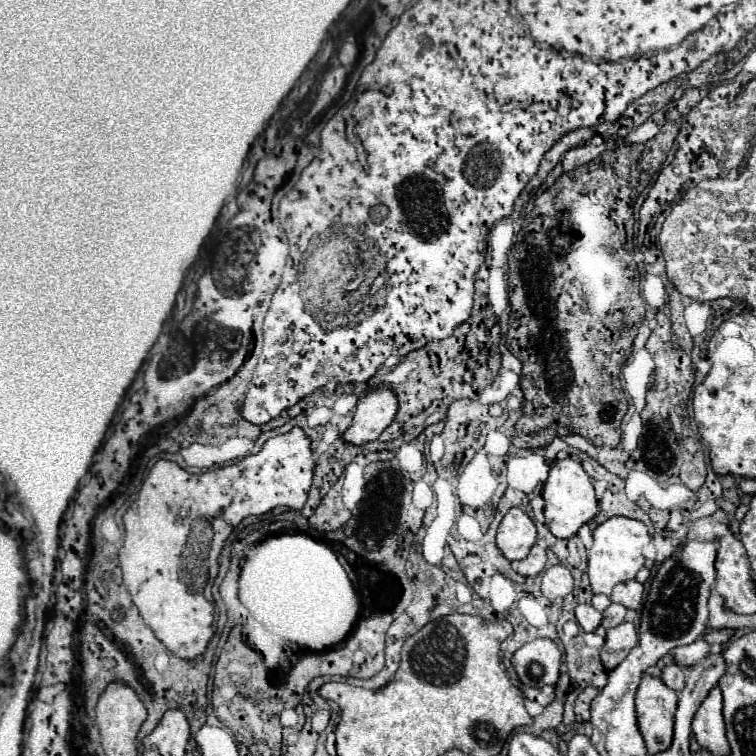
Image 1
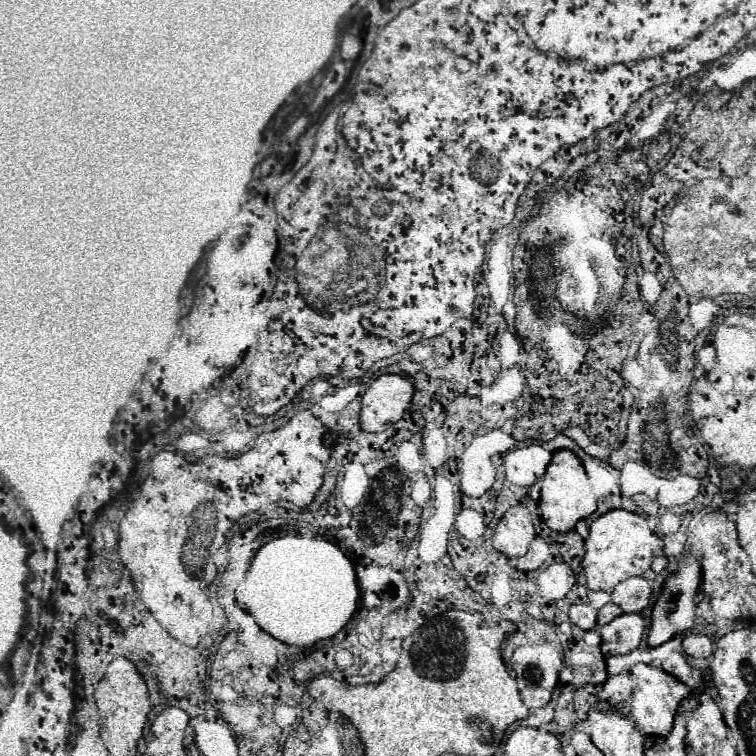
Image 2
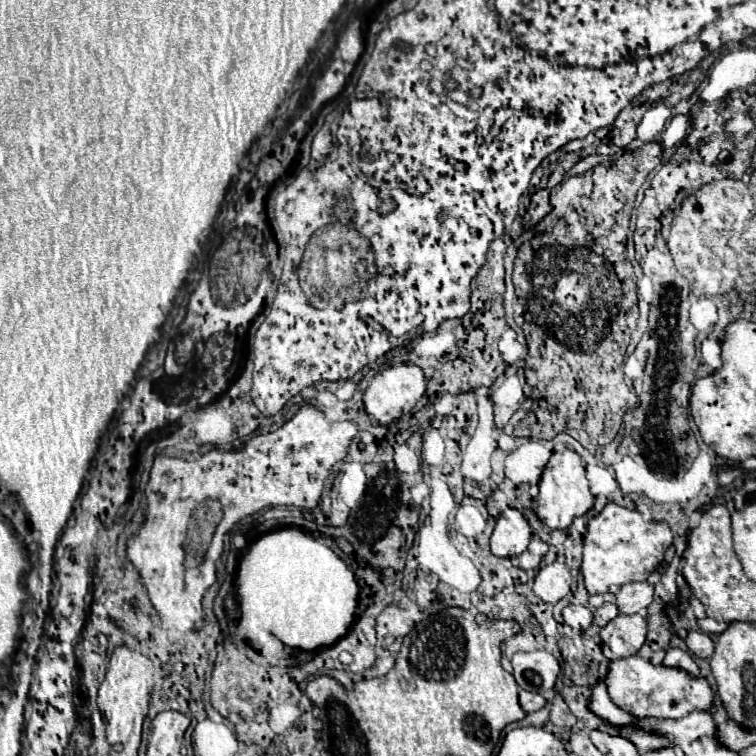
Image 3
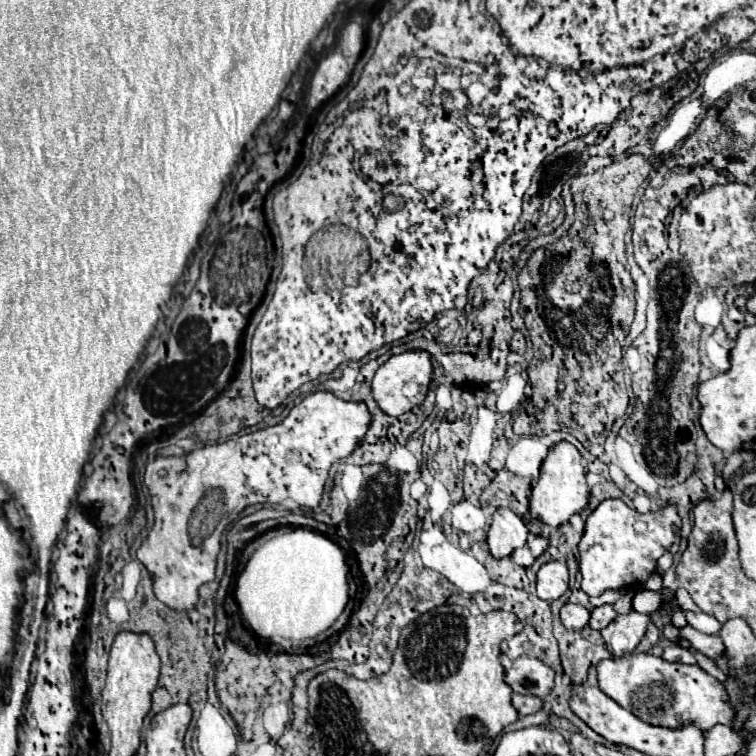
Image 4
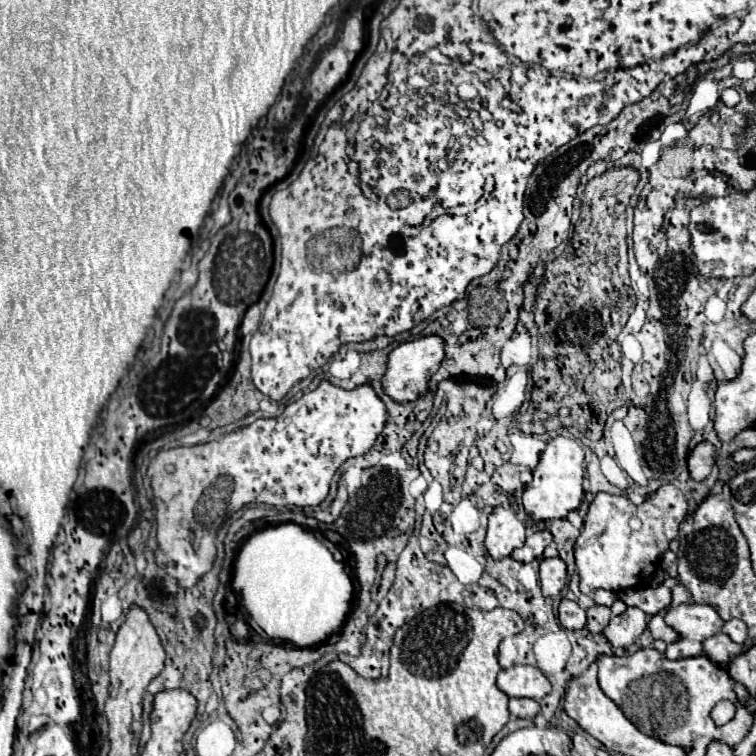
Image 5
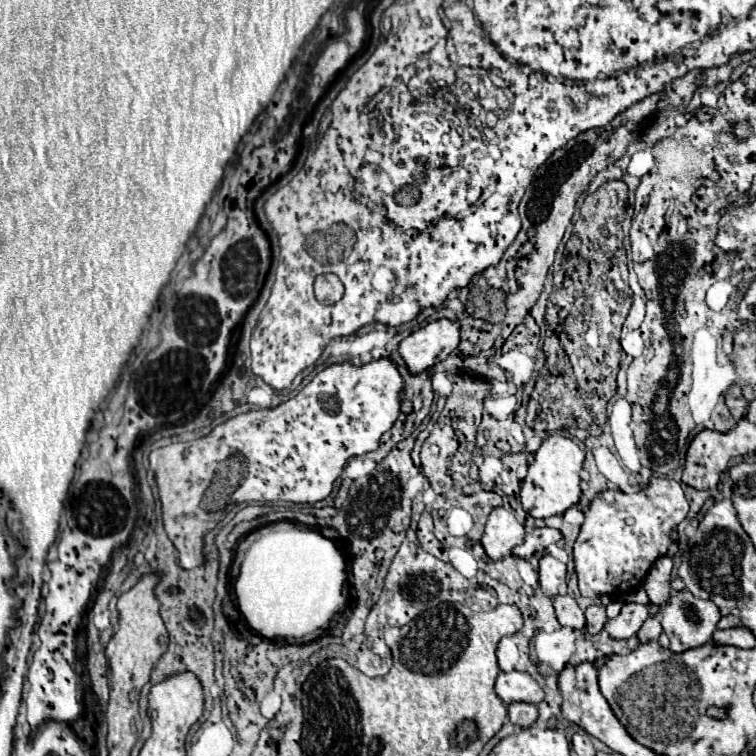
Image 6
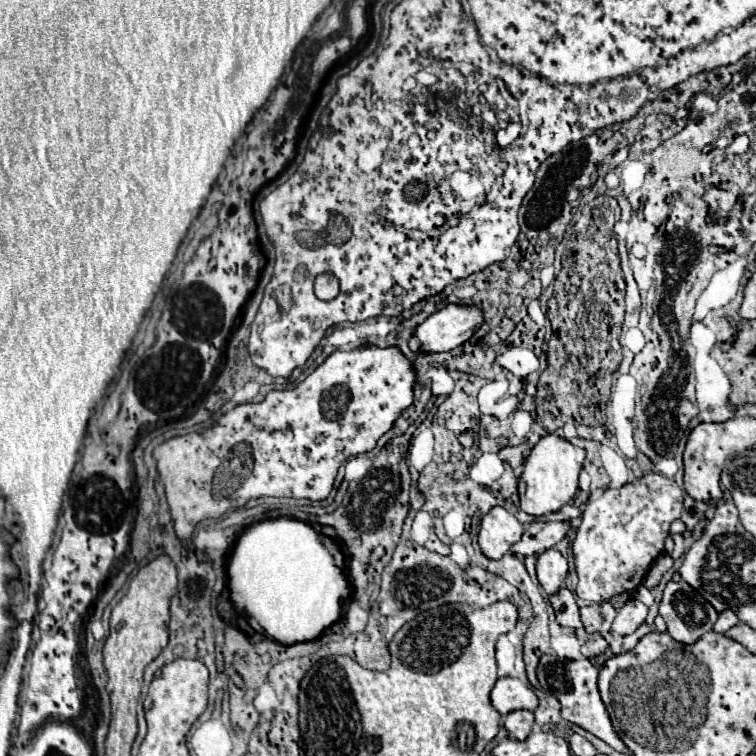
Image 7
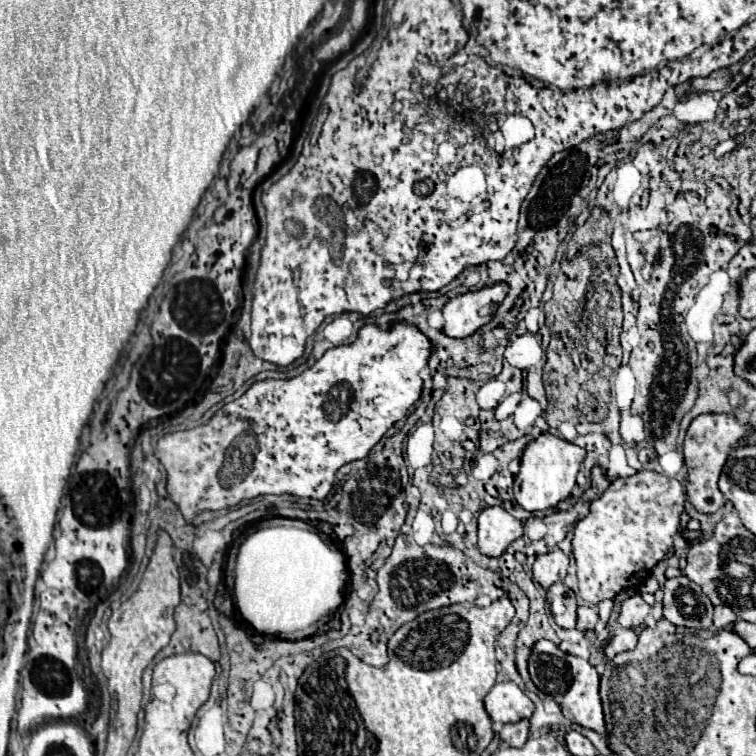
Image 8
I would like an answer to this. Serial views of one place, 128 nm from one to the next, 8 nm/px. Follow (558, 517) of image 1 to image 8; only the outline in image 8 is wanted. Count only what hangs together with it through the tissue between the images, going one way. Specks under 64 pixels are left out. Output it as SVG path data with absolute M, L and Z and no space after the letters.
M540 434L536 440L532 440L522 458L520 458L520 470L514 476L514 498L516 502L528 510L538 512L546 508L556 508L560 500L566 500L574 486L576 486L576 474L580 470L582 460L586 458L586 450L562 440L554 434Z

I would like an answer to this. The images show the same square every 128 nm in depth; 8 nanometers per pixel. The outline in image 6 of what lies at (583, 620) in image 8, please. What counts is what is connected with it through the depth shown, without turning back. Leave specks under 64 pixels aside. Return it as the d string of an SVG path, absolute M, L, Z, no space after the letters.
M588 606L588 608L584 610L584 614L586 614L586 630L588 630L590 634L598 634L598 632L604 628L606 620L608 620L602 606Z

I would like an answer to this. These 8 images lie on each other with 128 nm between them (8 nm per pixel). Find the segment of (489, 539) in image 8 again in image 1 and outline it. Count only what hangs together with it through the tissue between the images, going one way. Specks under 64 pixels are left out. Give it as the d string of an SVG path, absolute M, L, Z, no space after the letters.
M512 508L500 522L496 546L508 560L524 560L536 544L536 526L522 508Z

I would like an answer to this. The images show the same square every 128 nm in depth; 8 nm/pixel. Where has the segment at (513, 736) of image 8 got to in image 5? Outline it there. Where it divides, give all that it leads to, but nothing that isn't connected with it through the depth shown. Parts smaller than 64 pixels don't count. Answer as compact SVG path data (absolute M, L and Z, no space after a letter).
M510 698L510 714L516 718L532 720L540 712L540 704L530 698Z

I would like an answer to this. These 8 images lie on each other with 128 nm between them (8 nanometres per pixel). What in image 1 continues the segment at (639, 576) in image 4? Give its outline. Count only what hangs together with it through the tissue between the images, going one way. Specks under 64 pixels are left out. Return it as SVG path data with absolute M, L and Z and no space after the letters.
M612 516L606 522L598 524L594 530L594 544L588 550L588 578L594 594L612 594L612 588L618 582L634 580L638 570L644 566L642 548L650 542L650 532L646 524L626 516Z

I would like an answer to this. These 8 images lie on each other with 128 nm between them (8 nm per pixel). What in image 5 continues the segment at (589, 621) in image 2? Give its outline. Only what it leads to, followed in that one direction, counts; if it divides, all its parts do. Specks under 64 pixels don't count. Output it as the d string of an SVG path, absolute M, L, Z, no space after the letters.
M562 598L558 606L558 620L566 630L580 630L586 626L586 610L582 610L576 602Z

